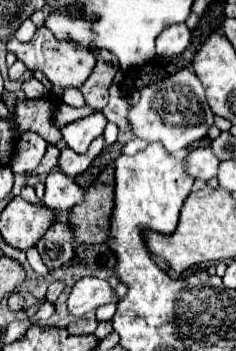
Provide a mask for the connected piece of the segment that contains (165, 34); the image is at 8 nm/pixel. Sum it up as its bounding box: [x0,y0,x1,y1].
[156,23,191,57]

